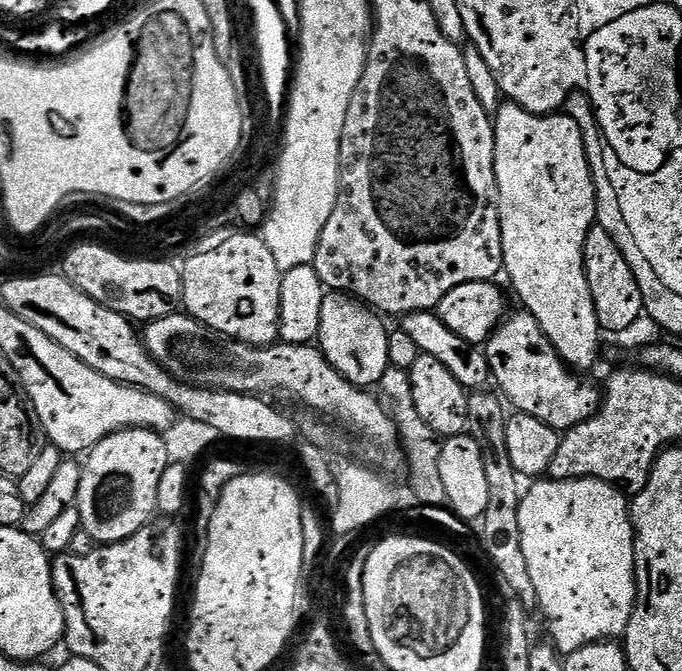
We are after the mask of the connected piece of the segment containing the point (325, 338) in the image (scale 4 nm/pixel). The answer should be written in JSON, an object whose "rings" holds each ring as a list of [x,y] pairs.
{"rings":[[[345,292],[325,293],[318,346],[331,365],[356,387],[377,385],[389,365],[389,329],[363,301]]]}

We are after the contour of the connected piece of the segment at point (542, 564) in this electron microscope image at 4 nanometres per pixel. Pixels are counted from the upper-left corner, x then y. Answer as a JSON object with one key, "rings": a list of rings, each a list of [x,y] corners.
{"rings":[[[540,478],[532,489],[523,493],[518,510],[518,526],[522,529],[522,552],[526,554],[526,567],[530,570],[530,579],[534,581],[536,602],[539,611],[544,611],[548,619],[548,628],[552,634],[551,643],[562,654],[577,652],[583,644],[595,644],[597,640],[615,641],[623,637],[628,629],[630,618],[636,609],[636,532],[632,529],[630,500],[617,485],[601,480],[554,480]]]}

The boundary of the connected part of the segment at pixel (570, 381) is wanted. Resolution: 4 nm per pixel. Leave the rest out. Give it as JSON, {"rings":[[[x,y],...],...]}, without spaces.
{"rings":[[[520,310],[517,316],[511,316],[486,342],[492,380],[503,399],[515,411],[530,414],[561,434],[596,415],[602,403],[601,389],[599,392],[594,385],[576,377],[579,375],[564,363],[528,311]]]}

